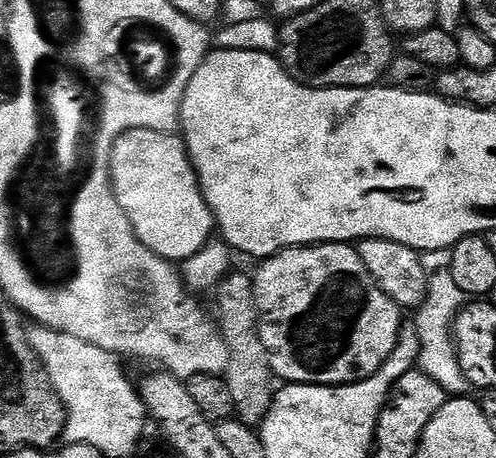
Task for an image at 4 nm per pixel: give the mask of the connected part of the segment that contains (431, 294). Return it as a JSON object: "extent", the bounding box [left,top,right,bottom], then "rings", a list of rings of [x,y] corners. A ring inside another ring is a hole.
{"extent":[415,248,467,394],"rings":[[[448,248],[443,250],[431,250],[421,253],[423,270],[427,270],[429,275],[429,285],[427,294],[421,307],[416,309],[415,319],[419,332],[419,356],[417,363],[420,371],[425,372],[439,386],[445,388],[446,393],[461,394],[467,388],[467,381],[463,370],[459,366],[457,357],[457,346],[453,342],[453,322],[457,319],[467,297],[465,293],[455,286],[455,277],[451,275],[451,251]]]}

